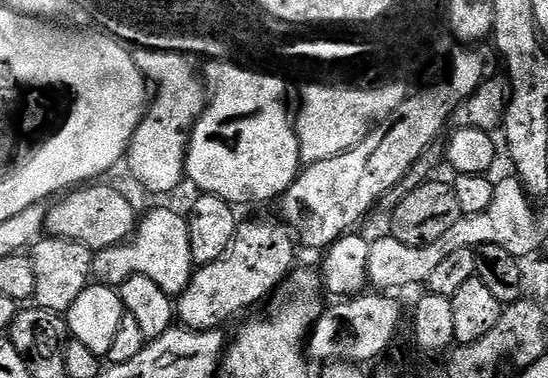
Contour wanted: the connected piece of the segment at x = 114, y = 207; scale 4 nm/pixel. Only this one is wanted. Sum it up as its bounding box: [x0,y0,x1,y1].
[46,183,137,251]

